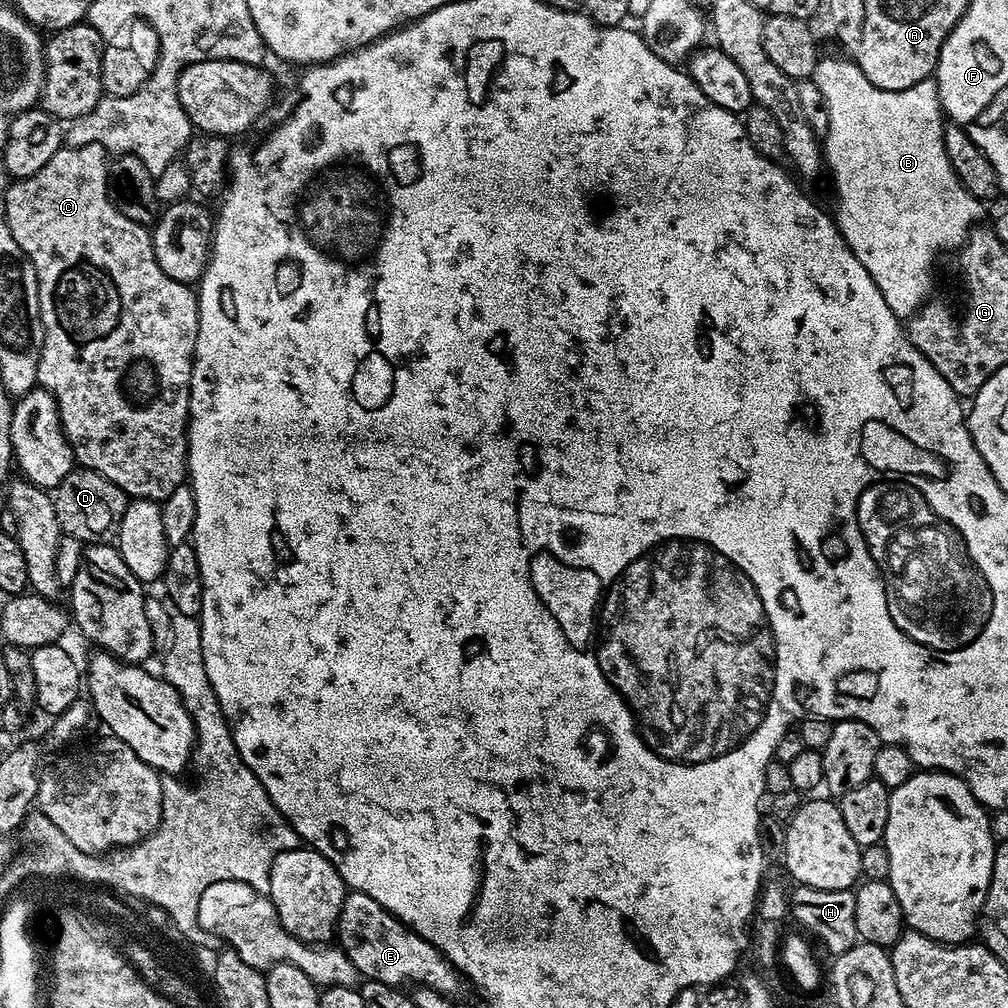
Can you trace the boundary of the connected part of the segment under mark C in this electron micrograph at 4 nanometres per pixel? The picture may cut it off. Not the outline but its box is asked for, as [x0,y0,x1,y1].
[2,144,198,502]

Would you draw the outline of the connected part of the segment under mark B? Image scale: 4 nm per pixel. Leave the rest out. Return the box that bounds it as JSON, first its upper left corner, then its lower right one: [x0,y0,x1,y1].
[810,58,982,318]

